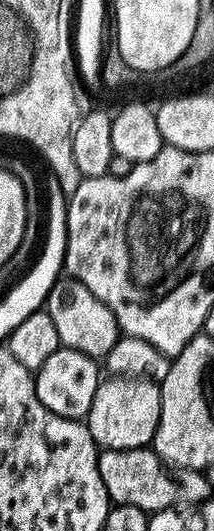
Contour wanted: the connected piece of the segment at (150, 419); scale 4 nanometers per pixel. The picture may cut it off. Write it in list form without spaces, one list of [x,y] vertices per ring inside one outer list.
[[[108,376],[100,380],[97,395],[93,395],[93,407],[89,407],[85,424],[96,445],[103,449],[141,449],[154,442],[160,419],[161,395],[156,382],[140,377]]]

